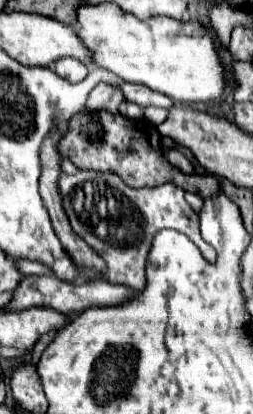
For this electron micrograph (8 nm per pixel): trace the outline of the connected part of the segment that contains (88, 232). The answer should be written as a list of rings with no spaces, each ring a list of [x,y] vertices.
[[[63,158],[59,192],[71,228],[107,262],[109,282],[119,282],[131,290],[141,290],[145,286],[145,258],[151,238],[163,228],[183,232],[199,246],[205,260],[217,260],[215,250],[199,234],[199,218],[195,210],[185,202],[183,190],[171,182],[153,188],[129,188],[111,172],[79,170],[75,164]]]

